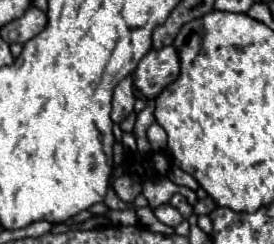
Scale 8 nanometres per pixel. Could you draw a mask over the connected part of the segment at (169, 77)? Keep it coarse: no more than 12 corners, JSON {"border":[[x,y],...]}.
{"border":[[174,46],[150,50],[134,86],[152,100],[178,78]]}

